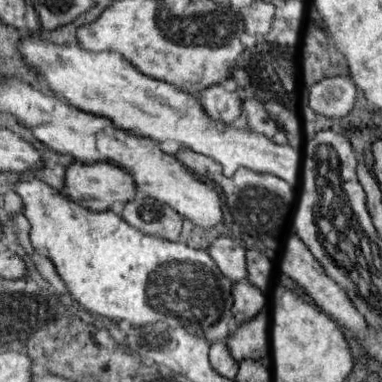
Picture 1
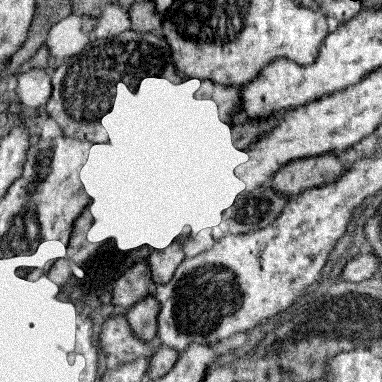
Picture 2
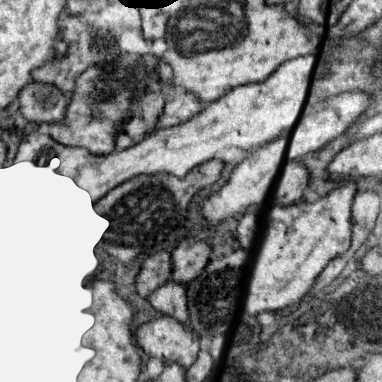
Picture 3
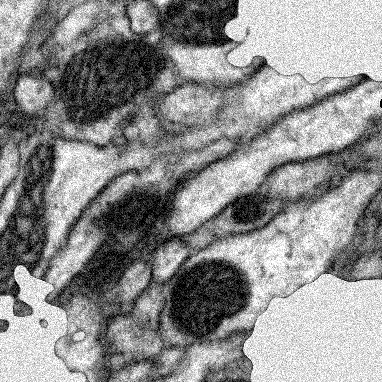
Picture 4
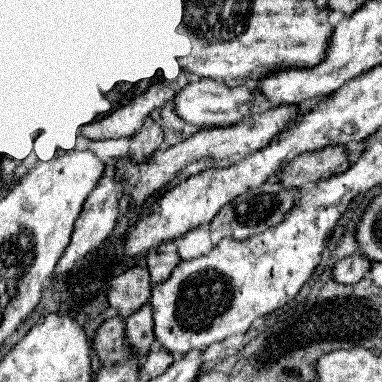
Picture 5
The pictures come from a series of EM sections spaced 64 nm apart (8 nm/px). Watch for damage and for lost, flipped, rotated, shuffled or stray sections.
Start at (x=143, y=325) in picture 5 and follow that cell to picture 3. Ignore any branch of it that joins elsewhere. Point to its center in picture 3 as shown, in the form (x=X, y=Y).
(x=171, y=299)

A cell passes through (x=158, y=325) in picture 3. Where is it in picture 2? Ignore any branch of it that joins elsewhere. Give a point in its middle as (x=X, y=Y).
(x=117, y=339)

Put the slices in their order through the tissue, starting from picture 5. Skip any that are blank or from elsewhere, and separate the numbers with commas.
5, 2, 4, 1, 3

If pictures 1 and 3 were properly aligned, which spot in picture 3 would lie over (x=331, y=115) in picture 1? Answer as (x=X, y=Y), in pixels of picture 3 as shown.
(x=43, y=117)

